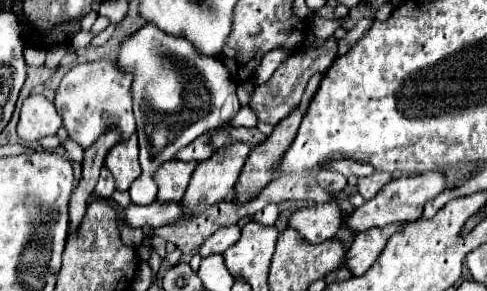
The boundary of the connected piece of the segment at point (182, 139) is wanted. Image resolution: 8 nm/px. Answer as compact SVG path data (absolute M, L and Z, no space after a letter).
M150 22L122 40L116 64L134 76L132 100L142 174L132 182L128 192L132 204L148 206L156 200L158 192L154 172L198 136L228 124L236 116L240 110L236 80L220 60L200 56L188 40L164 34Z

